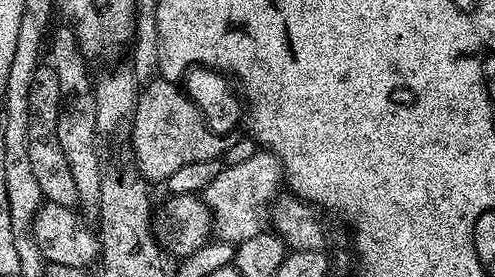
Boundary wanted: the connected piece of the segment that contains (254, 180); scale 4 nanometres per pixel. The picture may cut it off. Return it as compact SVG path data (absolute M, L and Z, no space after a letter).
M260 149L257 150L257 153L254 155L254 157L249 157L246 161L241 161L239 165L224 165L221 166L220 172L218 173L218 177L214 177L214 181L210 181L210 185L206 185L206 189L204 192L202 192L202 200L204 202L205 208L210 212L210 219L212 215L212 219L214 222L216 222L216 229L214 225L214 231L216 234L216 231L221 240L226 243L234 243L234 244L240 244L242 241L246 241L250 237L257 236L260 231L264 229L264 223L262 223L262 217L260 215L260 207L266 205L269 206L278 196L277 193L281 187L283 186L283 167L281 166L280 162L278 161L275 154L273 154L271 151L267 149Z

